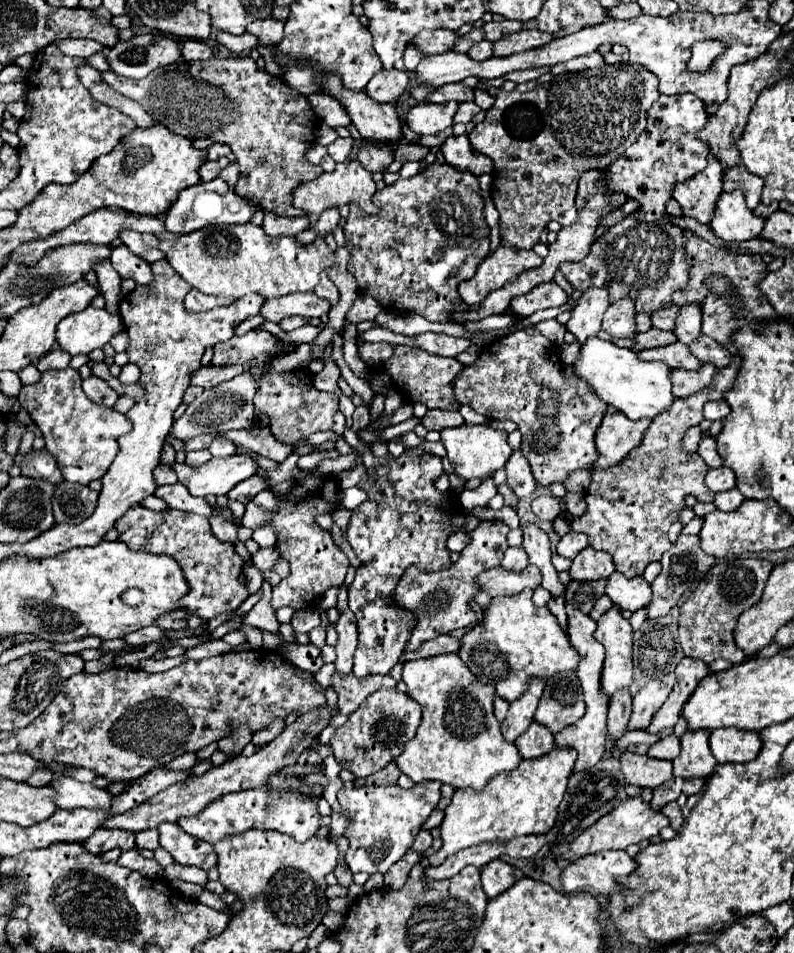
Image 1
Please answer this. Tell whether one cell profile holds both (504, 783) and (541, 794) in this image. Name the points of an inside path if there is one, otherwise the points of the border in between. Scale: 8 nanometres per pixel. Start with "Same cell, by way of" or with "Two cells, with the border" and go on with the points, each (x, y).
Same cell, by way of (523, 789)

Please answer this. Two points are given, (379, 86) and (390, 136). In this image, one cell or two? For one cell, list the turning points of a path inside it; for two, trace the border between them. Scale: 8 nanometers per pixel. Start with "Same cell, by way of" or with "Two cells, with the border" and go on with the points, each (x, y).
Two cells, with the border (364, 91), (366, 91), (367, 96), (370, 96), (375, 102), (395, 104)

